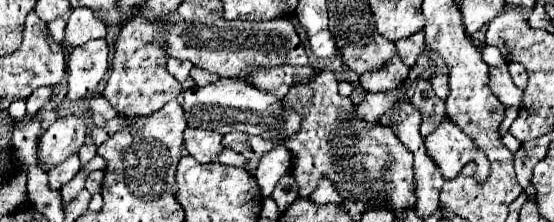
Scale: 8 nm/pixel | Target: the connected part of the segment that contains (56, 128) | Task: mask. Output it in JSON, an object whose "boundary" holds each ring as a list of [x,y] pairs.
{"boundary":[[[68,116],[56,120],[38,142],[38,166],[48,172],[52,166],[76,154],[86,138],[86,120],[82,116]]]}

